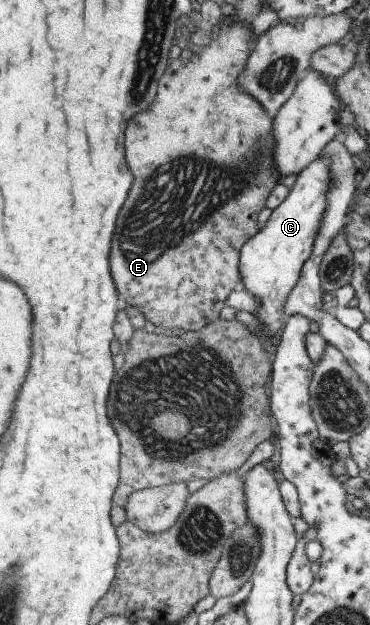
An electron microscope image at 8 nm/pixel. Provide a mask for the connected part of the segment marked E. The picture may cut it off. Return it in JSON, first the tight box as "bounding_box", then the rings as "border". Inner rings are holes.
{"bounding_box":[111,16,279,332],"border":[[[223,16],[221,22],[211,31],[211,40],[204,47],[190,46],[183,50],[178,58],[170,61],[159,87],[159,101],[155,101],[153,109],[141,113],[137,117],[137,123],[131,127],[131,133],[127,133],[127,155],[129,155],[127,159],[131,161],[131,169],[135,169],[135,189],[131,189],[131,197],[127,199],[127,209],[123,209],[123,217],[119,219],[119,233],[115,233],[111,267],[115,269],[115,283],[119,285],[119,293],[129,301],[131,307],[139,307],[147,321],[154,324],[157,330],[178,328],[195,332],[219,320],[221,309],[226,306],[228,297],[234,290],[242,287],[243,275],[239,267],[243,247],[262,229],[259,213],[267,207],[273,189],[279,184],[279,171],[275,161],[277,143],[275,143],[273,117],[265,111],[265,107],[255,97],[241,91],[237,85],[237,79],[247,69],[247,61],[250,61],[253,47],[257,43],[251,25],[237,21],[237,16]]]}

